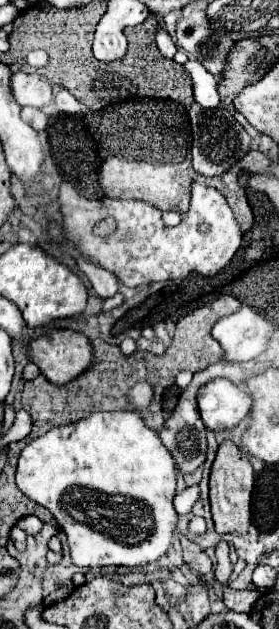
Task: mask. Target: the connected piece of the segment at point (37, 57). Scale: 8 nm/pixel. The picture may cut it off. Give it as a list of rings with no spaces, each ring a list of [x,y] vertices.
[[[31,51],[31,53],[27,55],[27,65],[35,67],[35,69],[45,67],[45,65],[47,65],[47,61],[49,61],[49,57],[47,57],[47,53],[45,53],[45,51]]]

